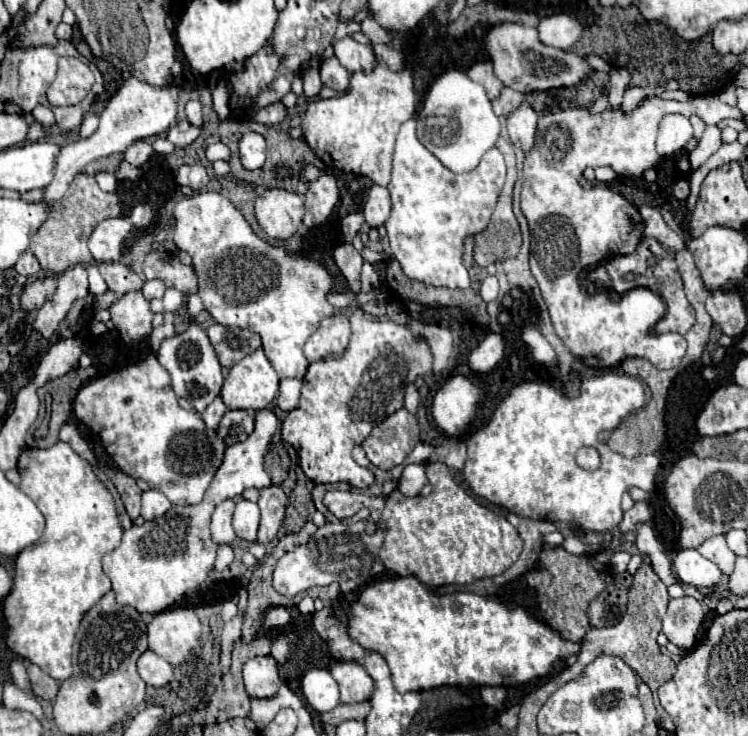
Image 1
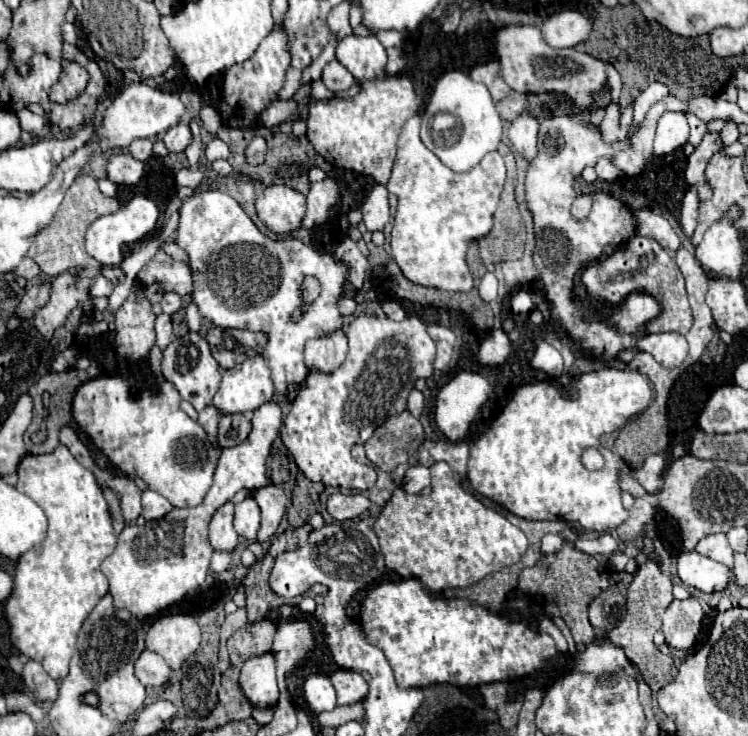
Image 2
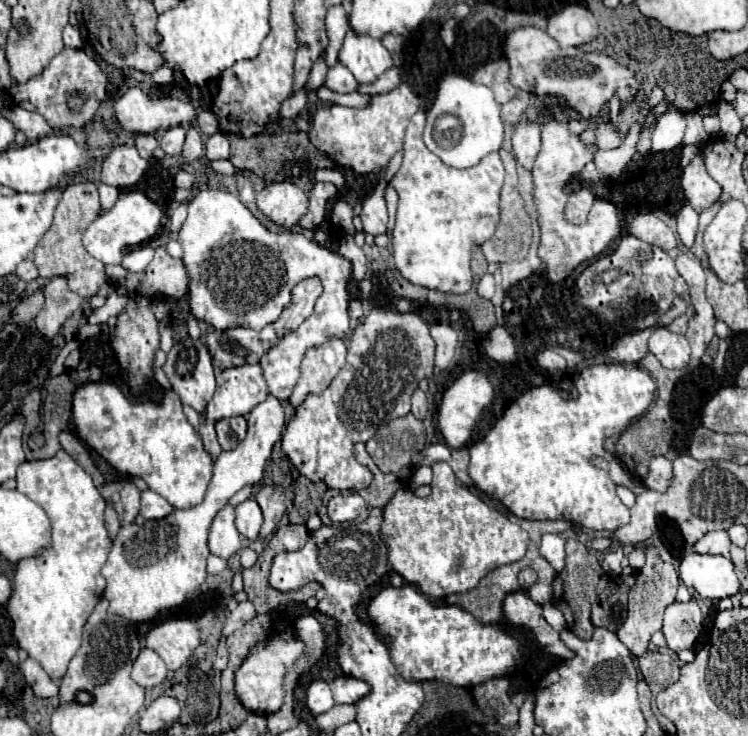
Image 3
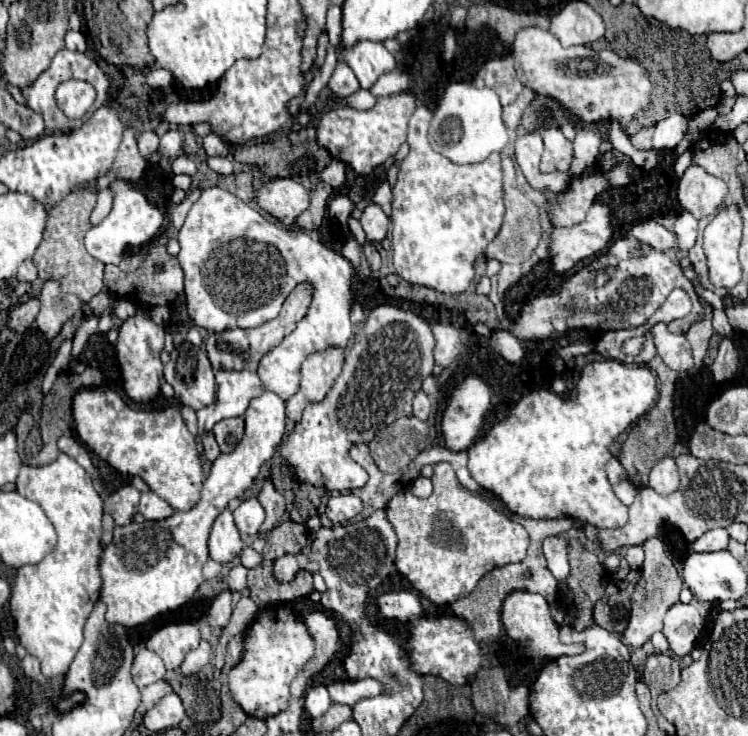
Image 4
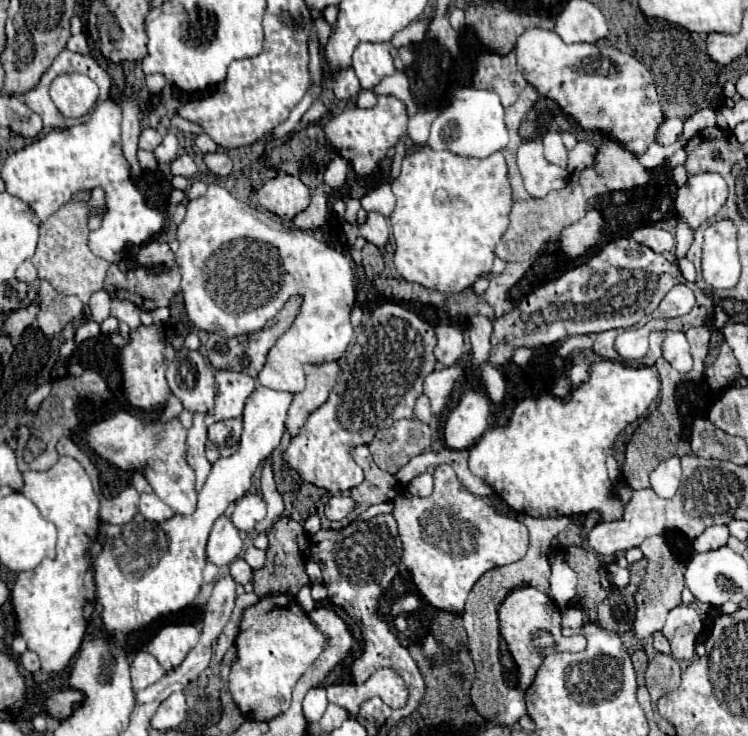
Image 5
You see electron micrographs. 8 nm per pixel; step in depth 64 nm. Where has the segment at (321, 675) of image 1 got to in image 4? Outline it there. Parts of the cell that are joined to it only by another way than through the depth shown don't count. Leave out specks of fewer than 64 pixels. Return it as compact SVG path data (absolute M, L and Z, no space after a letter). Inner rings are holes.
M324 684L312 686L312 688L308 690L304 708L306 708L306 712L308 712L312 718L322 716L330 706L332 706L332 700L330 700L330 694L328 694L328 690L326 690Z

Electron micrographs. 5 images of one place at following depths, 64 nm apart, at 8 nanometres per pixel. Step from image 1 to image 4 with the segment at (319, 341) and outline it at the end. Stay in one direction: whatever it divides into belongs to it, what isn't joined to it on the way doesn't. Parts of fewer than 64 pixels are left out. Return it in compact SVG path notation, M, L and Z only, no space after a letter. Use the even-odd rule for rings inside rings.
M338 346L314 352L302 362L300 390L286 402L286 414L292 422L300 420L306 404L322 400L326 396L336 376L340 374L342 366L344 366L344 350Z

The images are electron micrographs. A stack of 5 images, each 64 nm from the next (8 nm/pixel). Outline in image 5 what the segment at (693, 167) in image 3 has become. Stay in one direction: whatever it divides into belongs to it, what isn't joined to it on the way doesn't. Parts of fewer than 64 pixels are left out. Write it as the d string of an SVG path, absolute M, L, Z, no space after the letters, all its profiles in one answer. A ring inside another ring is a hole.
M710 172L688 176L686 184L678 188L676 210L678 218L698 228L710 220L726 202L728 184L724 180L712 180Z

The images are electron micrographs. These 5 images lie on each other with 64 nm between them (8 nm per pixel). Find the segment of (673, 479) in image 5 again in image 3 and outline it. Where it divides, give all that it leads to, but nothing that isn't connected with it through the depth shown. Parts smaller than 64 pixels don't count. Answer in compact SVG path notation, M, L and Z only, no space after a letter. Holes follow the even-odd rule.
M660 456L660 460L654 460L654 464L648 466L648 474L642 480L646 488L656 490L656 492L664 492L668 488L668 480L672 476L672 462L664 456Z

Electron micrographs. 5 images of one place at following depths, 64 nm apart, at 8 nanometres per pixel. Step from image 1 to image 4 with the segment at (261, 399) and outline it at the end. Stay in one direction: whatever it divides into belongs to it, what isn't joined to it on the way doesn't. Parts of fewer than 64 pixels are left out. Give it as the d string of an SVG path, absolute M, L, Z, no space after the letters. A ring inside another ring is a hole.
M220 370L216 374L216 402L198 410L200 432L210 430L222 418L244 416L250 400L262 396L264 386L252 370Z

